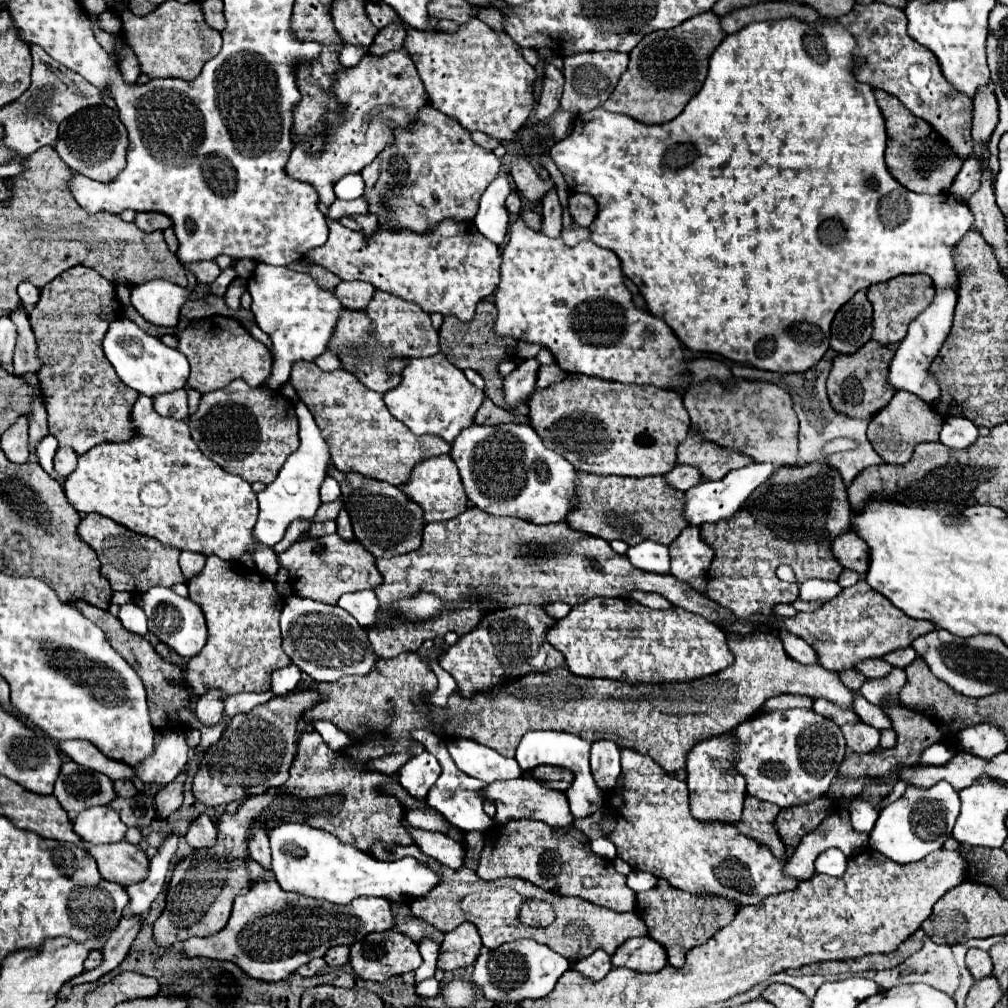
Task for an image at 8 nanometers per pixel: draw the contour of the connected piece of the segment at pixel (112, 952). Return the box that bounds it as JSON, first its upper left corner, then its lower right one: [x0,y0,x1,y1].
[69,916,141,986]

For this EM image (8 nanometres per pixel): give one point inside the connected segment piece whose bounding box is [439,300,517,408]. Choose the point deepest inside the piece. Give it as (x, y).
(473, 345)

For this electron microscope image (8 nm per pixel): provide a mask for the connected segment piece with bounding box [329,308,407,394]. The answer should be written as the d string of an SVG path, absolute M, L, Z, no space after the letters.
M343 308L341 318L337 320L337 332L333 332L333 338L329 340L329 352L333 352L341 360L341 368L357 376L363 386L373 392L385 394L401 382L401 372L407 366L407 358L393 358L389 350L377 346L377 342L373 342L373 336L369 336L369 326L373 324L363 310Z

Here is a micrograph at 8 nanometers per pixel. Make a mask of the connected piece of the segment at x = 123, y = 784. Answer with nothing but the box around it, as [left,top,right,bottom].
[115,780,137,798]

